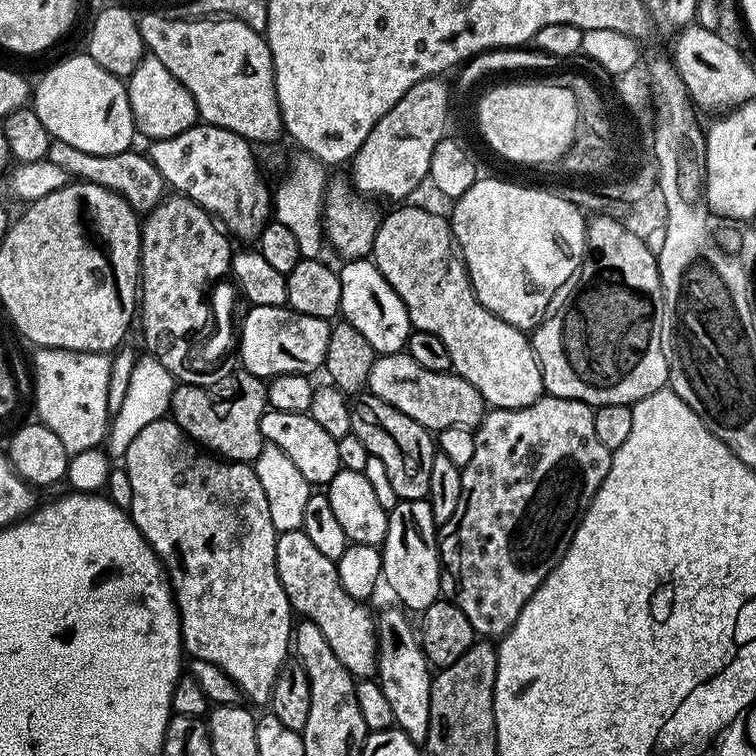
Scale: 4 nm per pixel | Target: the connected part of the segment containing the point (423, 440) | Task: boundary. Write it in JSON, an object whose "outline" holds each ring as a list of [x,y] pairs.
{"outline":[[[360,394],[350,404],[352,435],[366,446],[369,456],[379,458],[390,474],[390,486],[400,500],[422,500],[430,490],[430,466],[438,448],[433,433],[407,417],[402,410],[388,405],[382,398]]]}

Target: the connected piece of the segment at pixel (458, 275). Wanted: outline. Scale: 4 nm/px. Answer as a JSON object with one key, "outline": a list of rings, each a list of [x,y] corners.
{"outline":[[[424,208],[390,213],[379,221],[371,255],[377,270],[402,298],[413,329],[442,338],[442,346],[450,350],[451,371],[476,387],[485,405],[525,408],[545,395],[544,374],[531,339],[478,302],[445,217]]]}

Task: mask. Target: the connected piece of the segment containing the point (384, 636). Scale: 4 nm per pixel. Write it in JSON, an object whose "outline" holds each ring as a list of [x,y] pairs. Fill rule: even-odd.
{"outline":[[[395,607],[384,608],[374,616],[376,676],[386,699],[390,701],[390,710],[394,710],[395,727],[401,728],[417,746],[420,746],[428,739],[433,673],[430,671],[424,649],[420,647],[417,629],[413,621],[412,624],[408,621],[409,613],[403,607]]]}

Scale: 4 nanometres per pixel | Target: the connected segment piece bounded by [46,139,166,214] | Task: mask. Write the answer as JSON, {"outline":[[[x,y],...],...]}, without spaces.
{"outline":[[[53,139],[48,146],[46,159],[59,166],[69,178],[86,184],[97,184],[114,194],[118,194],[138,214],[149,214],[155,211],[166,196],[166,185],[162,174],[152,165],[143,151],[129,150],[118,154],[90,154],[70,146],[70,142]]]}

